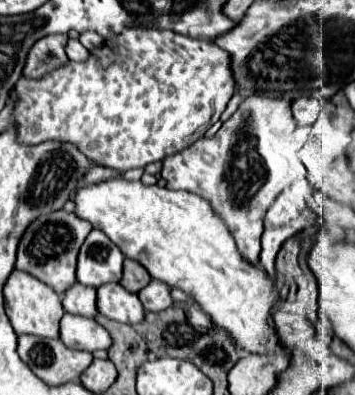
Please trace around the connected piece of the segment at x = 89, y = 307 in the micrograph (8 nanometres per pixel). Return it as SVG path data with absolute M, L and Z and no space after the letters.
M75 283L65 295L63 295L63 307L71 315L81 315L93 319L97 311L97 291L93 287L85 287L81 283Z

